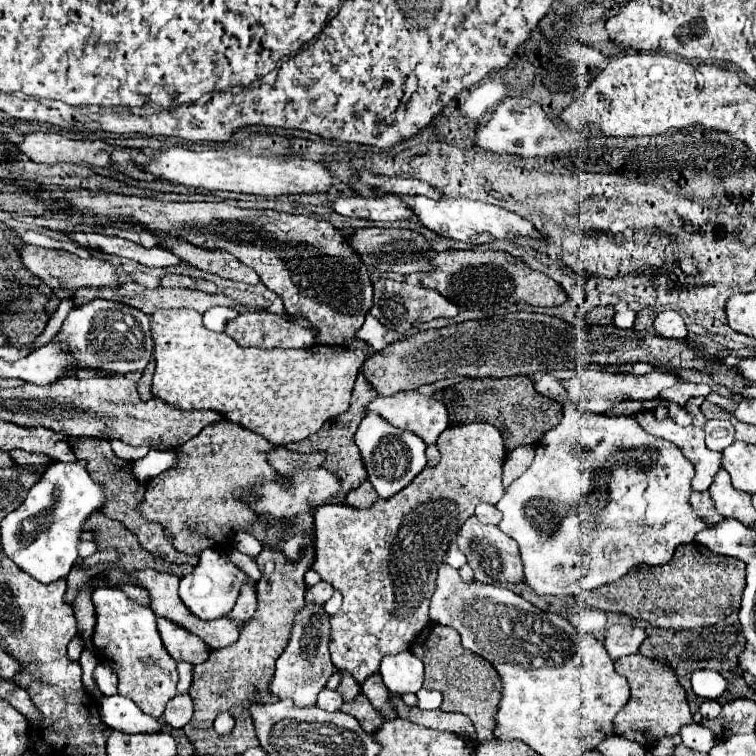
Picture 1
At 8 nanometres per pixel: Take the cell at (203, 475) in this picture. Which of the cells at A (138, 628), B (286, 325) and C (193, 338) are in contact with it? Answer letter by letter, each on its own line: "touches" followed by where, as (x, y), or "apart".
A: apart
B: apart
C: touches (249, 430)

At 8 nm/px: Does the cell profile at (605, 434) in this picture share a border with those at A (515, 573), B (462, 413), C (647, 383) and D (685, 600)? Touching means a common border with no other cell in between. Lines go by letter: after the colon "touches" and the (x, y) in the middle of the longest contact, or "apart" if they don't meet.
A: touches (518, 549)
B: touches (554, 426)
C: touches (583, 408)
D: touches (627, 571)

